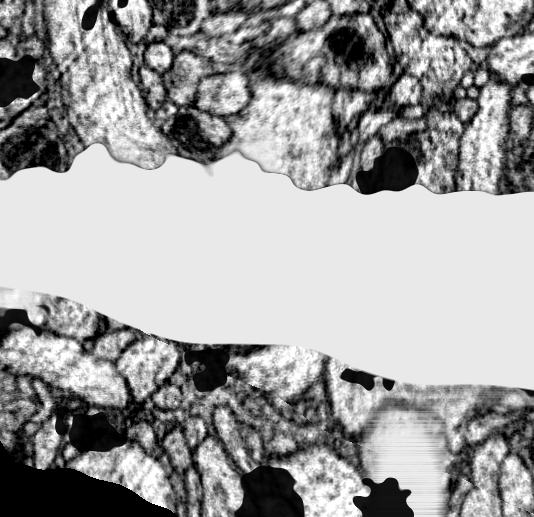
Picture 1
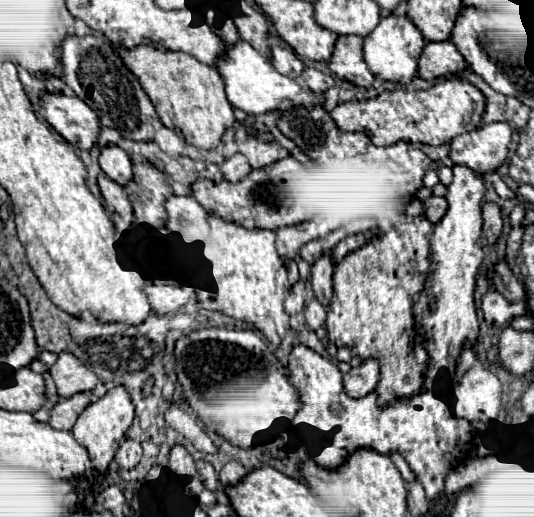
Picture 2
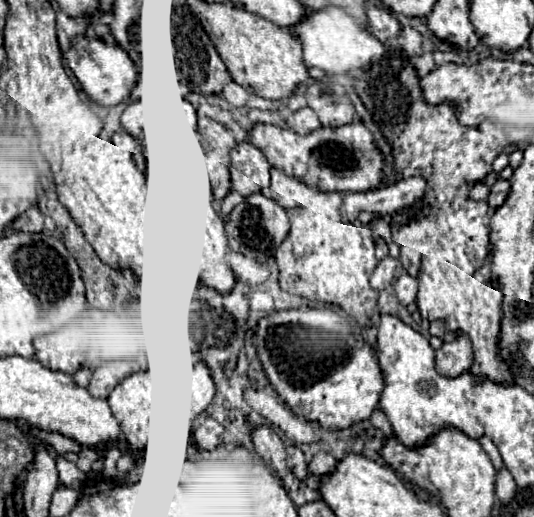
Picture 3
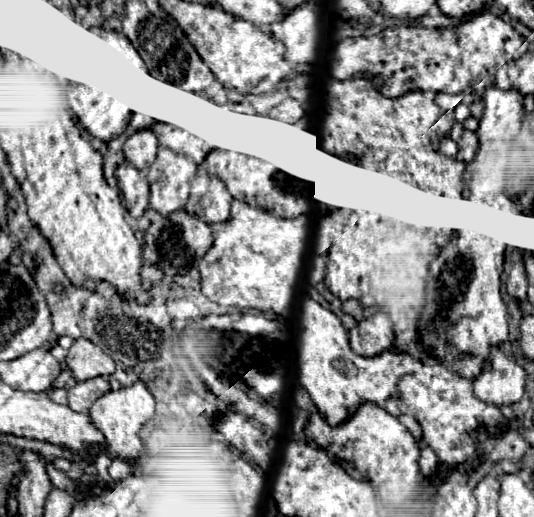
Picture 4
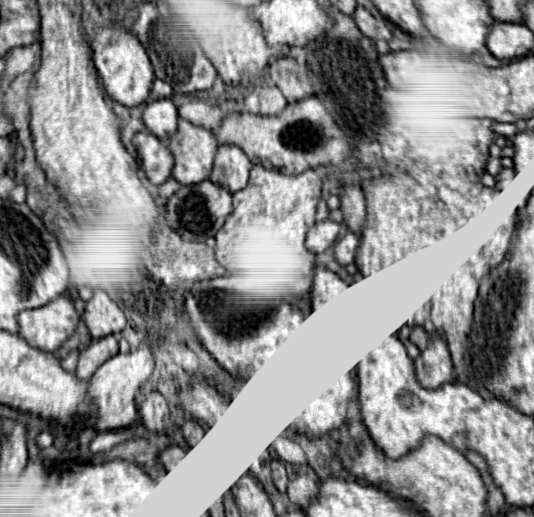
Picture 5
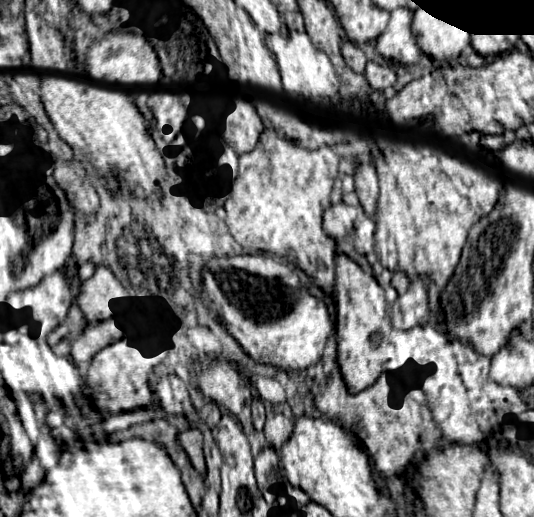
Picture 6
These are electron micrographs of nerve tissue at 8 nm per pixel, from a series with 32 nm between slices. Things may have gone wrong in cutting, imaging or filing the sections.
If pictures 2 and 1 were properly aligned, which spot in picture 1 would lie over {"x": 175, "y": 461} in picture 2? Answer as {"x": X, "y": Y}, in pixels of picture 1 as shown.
{"x": 218, "y": 418}

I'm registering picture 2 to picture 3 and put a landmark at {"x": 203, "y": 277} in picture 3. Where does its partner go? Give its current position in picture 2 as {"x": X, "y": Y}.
{"x": 111, "y": 309}

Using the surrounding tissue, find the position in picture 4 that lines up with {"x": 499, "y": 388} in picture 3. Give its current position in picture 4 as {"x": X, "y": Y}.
{"x": 424, "y": 369}

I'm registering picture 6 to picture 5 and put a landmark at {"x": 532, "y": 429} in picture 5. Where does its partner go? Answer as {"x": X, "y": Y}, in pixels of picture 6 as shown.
{"x": 485, "y": 369}

